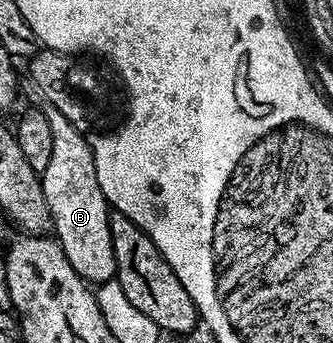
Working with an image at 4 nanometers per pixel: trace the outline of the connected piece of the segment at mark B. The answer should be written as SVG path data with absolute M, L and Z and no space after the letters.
M45 103L43 110L47 125L51 125L51 161L39 174L43 197L47 197L52 234L60 243L67 261L71 261L71 269L75 269L81 279L90 285L103 284L116 276L117 266L109 224L111 208L103 189L99 189L93 151L88 138L75 129L55 105Z

